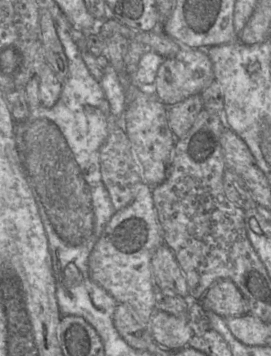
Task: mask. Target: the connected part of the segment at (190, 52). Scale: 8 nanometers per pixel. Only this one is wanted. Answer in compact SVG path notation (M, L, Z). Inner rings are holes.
M183 46L175 56L165 58L159 66L154 82L155 95L166 106L173 106L201 93L213 79L213 65L206 50Z

